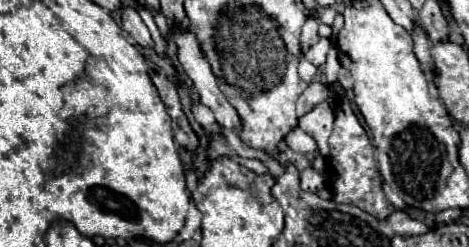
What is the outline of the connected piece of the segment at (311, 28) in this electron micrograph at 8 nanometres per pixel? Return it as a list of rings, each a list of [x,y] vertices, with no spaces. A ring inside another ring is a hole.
[[[307,18],[303,28],[301,28],[301,50],[305,52],[311,44],[317,42],[317,28],[319,28],[319,22],[313,20],[313,18]]]

